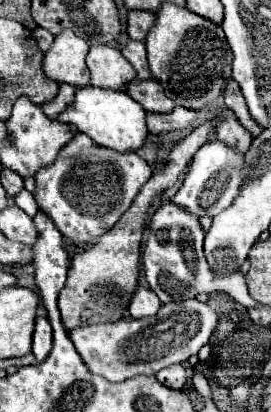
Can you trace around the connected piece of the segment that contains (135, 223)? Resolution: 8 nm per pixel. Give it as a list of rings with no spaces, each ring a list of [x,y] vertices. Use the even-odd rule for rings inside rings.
[[[219,116],[213,120],[207,120],[207,122],[199,124],[197,128],[193,128],[191,134],[181,138],[173,146],[169,160],[159,170],[155,170],[155,174],[149,178],[149,182],[137,194],[135,202],[131,204],[131,210],[127,210],[127,214],[123,214],[123,218],[107,234],[103,234],[95,246],[83,250],[81,254],[77,254],[71,260],[65,288],[59,294],[61,320],[63,320],[63,326],[67,332],[75,330],[79,326],[89,326],[89,324],[111,324],[125,316],[131,296],[139,286],[141,240],[143,240],[149,208],[157,196],[161,196],[167,188],[171,188],[179,180],[179,176],[185,172],[185,168],[193,160],[195,152],[217,136],[219,122],[221,122]]]

